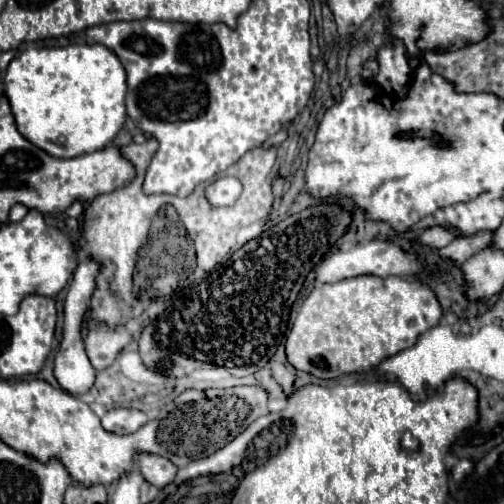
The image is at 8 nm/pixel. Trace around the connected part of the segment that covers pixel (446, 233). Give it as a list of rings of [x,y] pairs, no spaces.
[[[435,225],[425,229],[425,233],[419,237],[419,241],[423,245],[431,245],[431,247],[447,247],[451,241],[455,241],[457,237],[461,237],[463,233],[457,227],[445,227],[445,225]]]

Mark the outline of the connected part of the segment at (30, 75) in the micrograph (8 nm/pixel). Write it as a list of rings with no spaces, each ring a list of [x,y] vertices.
[[[105,45],[25,49],[9,63],[3,77],[3,91],[11,103],[19,133],[59,159],[105,149],[127,117],[123,65]]]

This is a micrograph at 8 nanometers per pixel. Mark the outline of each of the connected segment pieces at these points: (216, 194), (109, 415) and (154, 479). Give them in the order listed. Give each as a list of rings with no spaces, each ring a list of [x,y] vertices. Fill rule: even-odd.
[[[221,177],[217,181],[213,181],[209,187],[207,187],[207,199],[215,205],[215,207],[221,207],[221,205],[233,205],[239,197],[239,191],[241,191],[241,185],[235,177]]]
[[[111,409],[105,413],[105,417],[101,417],[101,423],[107,431],[111,433],[119,433],[119,435],[127,435],[127,433],[135,433],[141,425],[145,425],[149,419],[143,411],[139,409]]]
[[[141,453],[137,457],[137,463],[139,463],[141,475],[145,477],[145,481],[155,485],[157,489],[163,489],[163,487],[167,487],[169,483],[175,481],[177,467],[171,461],[167,461],[165,457],[155,457],[155,455]]]

